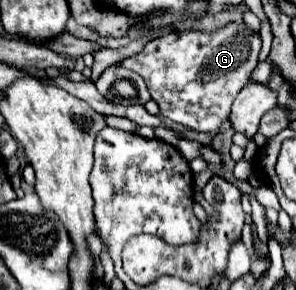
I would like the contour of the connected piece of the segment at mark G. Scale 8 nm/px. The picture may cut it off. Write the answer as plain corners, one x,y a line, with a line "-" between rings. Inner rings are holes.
229,23
215,35
199,31
163,35
149,41
141,53
121,61
121,65
145,79
163,117
193,131
211,133
219,131
229,119
235,95
249,83
253,67
259,63
259,51
261,37
257,33
245,23

